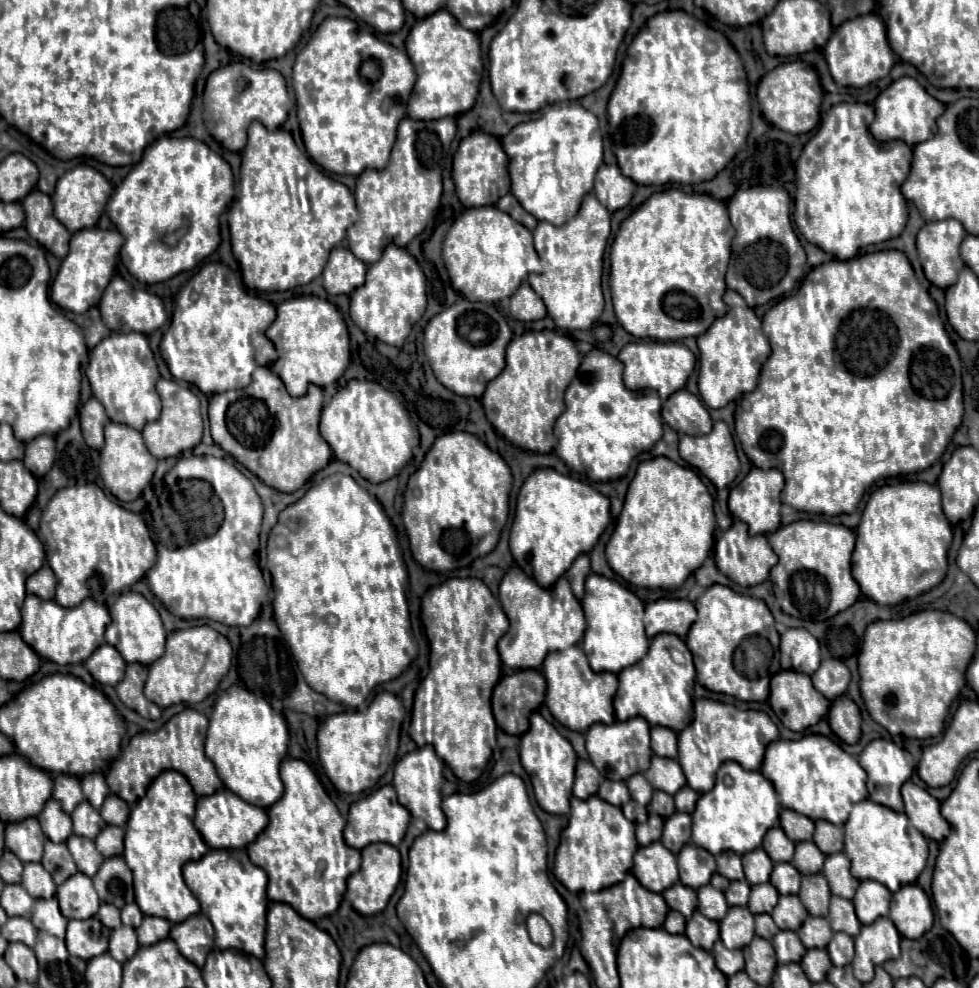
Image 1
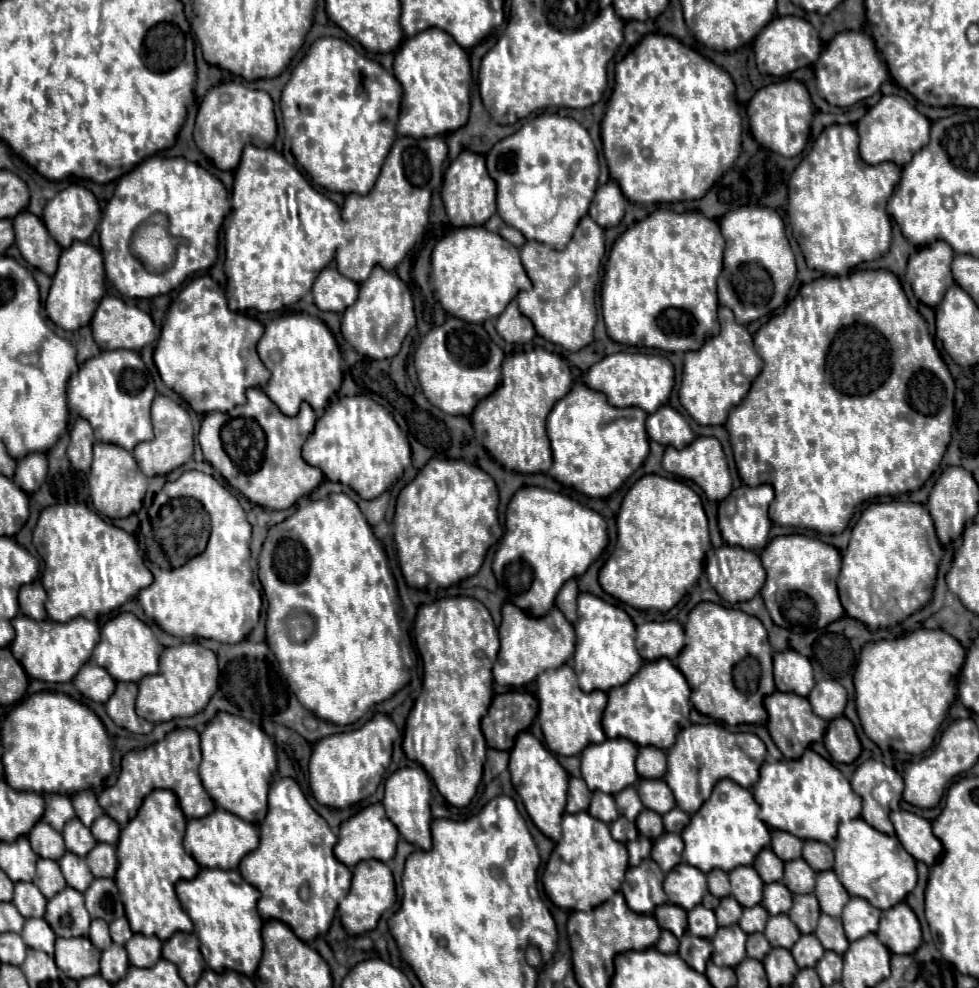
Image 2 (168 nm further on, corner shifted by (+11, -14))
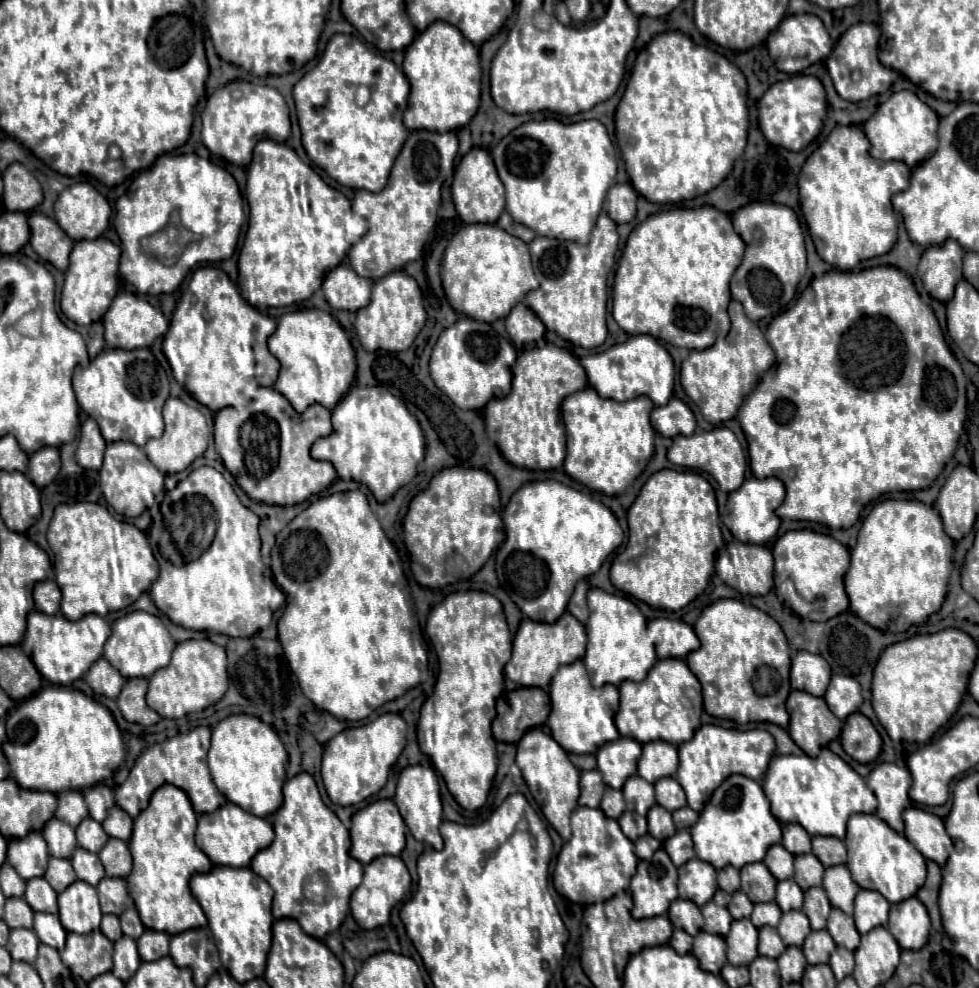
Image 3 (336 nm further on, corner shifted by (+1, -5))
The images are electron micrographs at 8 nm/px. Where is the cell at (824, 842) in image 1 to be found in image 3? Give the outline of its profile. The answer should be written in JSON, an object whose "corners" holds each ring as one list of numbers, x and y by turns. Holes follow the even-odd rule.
{"corners":[[812,837,812,853,824,867,846,863,846,847,836,837]]}

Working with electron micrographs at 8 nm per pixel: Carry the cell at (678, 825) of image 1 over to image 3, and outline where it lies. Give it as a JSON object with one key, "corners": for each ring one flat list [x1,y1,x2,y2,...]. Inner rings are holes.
{"corners":[[676,831,676,835,674,835,672,839,666,839,662,847,664,847,664,851,670,855,670,859,672,859,672,863,674,863,676,867,680,867,680,865,684,865,688,859,696,857,690,831]]}

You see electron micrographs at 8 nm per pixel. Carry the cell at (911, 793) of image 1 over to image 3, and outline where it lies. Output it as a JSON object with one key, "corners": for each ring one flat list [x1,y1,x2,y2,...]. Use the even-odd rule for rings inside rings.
{"corners":[[910,807,904,811,906,839,926,857,936,861,940,867,946,865,950,851,954,849,950,837,946,835,944,821,928,811]]}

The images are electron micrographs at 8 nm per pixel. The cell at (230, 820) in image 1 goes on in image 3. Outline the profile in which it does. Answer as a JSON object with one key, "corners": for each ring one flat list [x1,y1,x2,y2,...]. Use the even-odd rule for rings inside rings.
{"corners":[[226,803,220,809,216,809,212,815,200,815,198,817,198,829,196,829,196,845,212,859,214,865,224,867,248,867,252,857,268,847,274,839,272,823,248,815,244,809,236,807,234,803]]}

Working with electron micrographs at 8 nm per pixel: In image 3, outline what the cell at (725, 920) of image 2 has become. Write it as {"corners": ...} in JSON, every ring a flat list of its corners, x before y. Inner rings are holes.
{"corners":[[736,891,732,895,732,901,728,905,728,911,734,919,744,919,744,917,750,917,752,915,752,901,742,893,742,891]]}

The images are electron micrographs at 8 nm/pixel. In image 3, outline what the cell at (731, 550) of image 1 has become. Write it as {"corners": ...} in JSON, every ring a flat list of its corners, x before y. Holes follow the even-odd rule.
{"corners":[[730,543,716,555,716,573,742,595,766,595,772,589,774,559,764,545]]}

